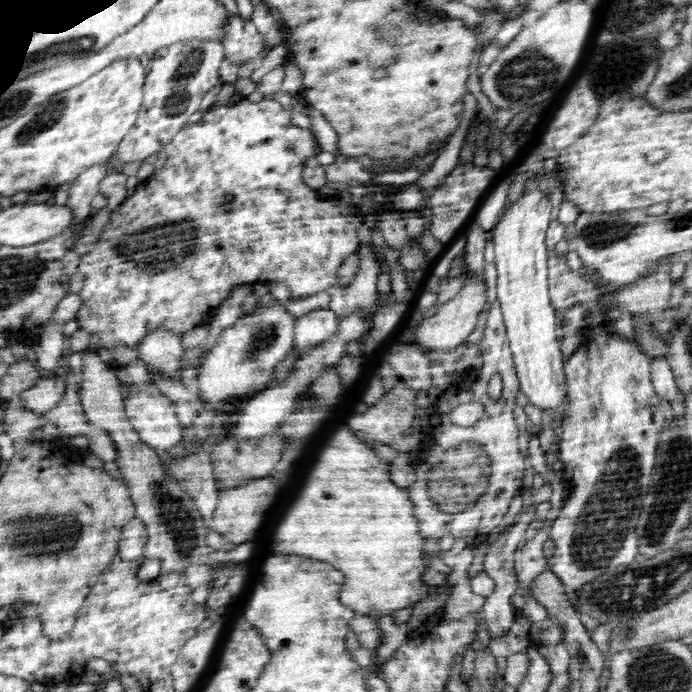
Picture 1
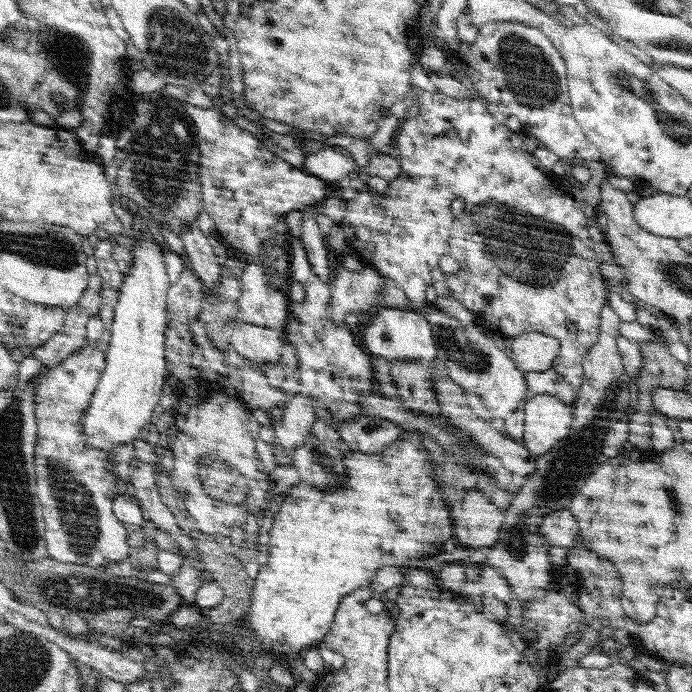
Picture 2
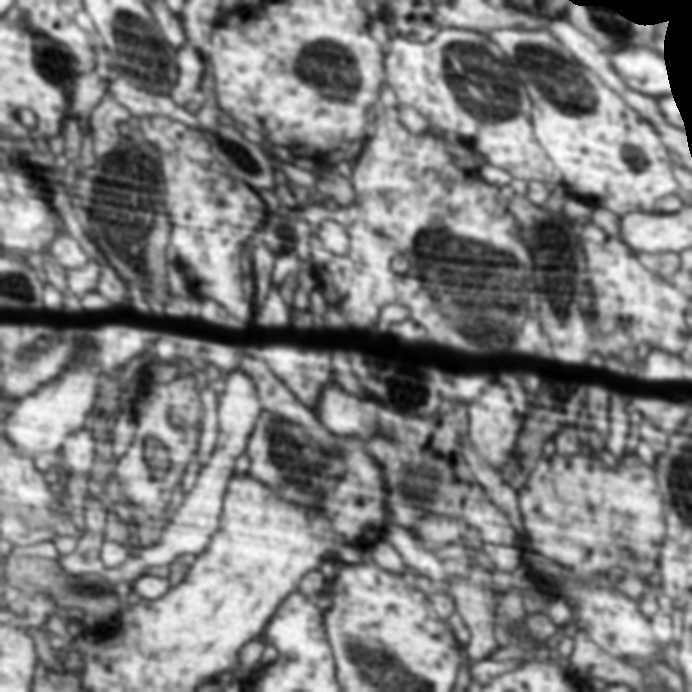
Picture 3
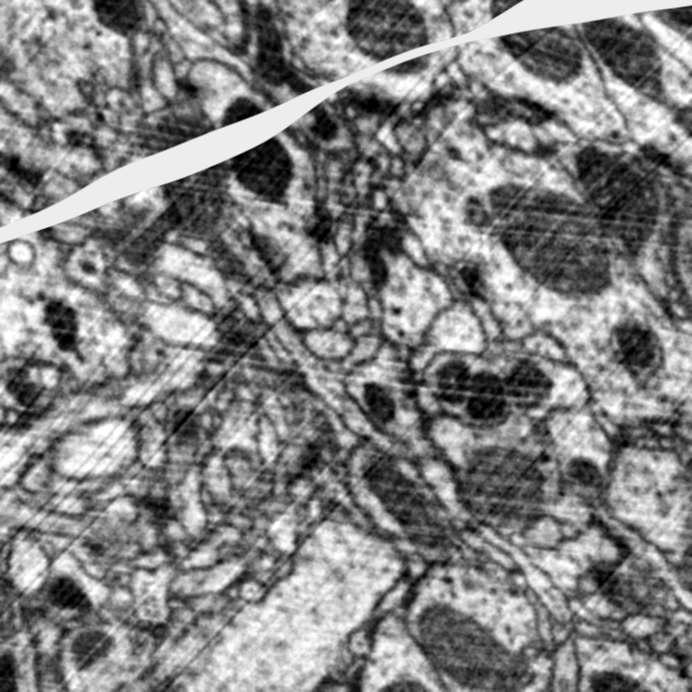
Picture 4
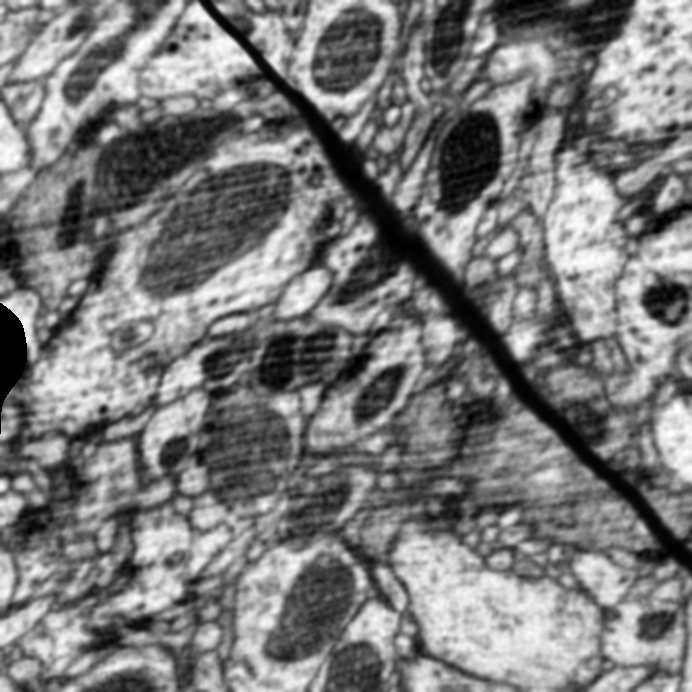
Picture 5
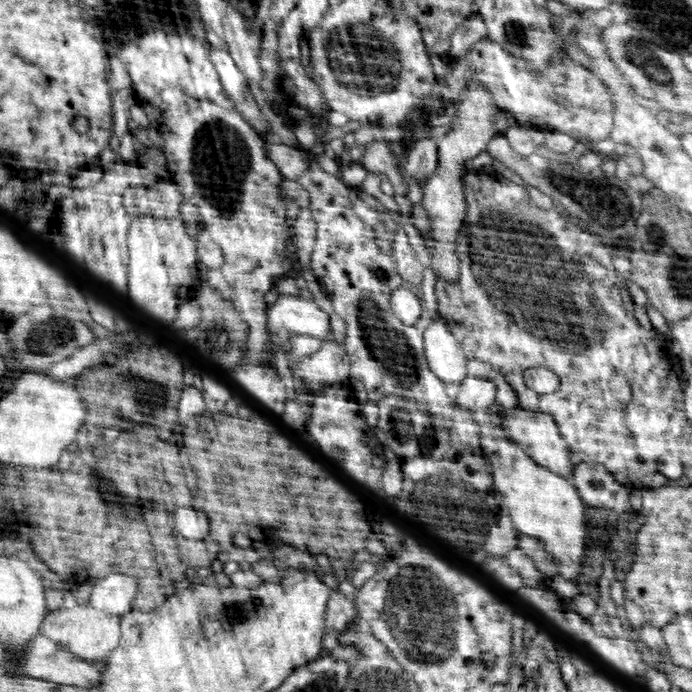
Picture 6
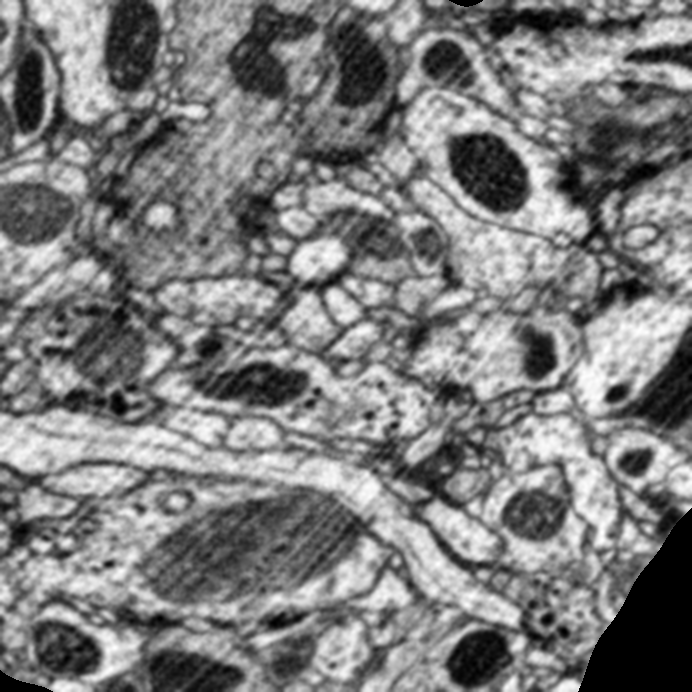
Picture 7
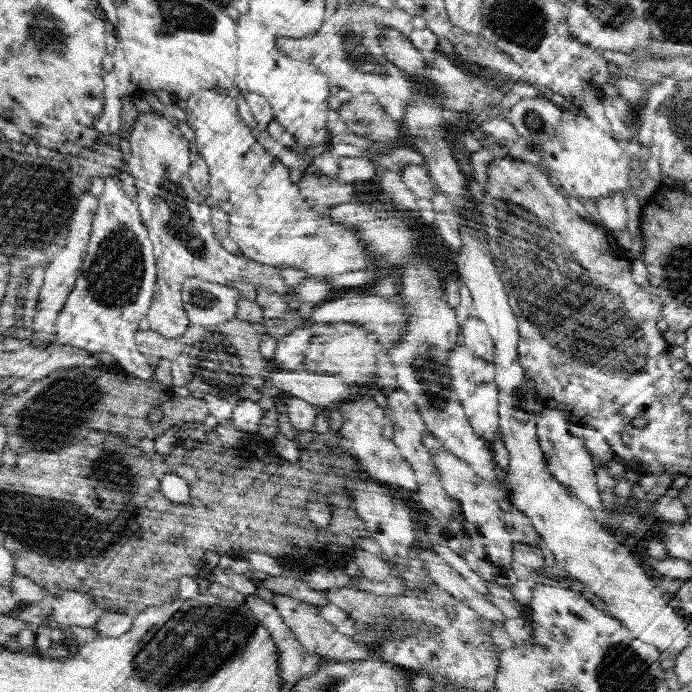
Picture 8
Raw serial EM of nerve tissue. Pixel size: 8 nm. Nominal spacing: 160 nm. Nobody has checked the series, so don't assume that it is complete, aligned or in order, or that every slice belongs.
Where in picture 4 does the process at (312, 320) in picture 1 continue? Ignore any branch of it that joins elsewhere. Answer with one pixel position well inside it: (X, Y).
(457, 329)

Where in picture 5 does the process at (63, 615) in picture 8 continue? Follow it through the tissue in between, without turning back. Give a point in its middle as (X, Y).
(607, 586)

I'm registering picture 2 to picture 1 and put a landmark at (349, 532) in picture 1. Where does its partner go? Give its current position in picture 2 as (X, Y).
(328, 555)

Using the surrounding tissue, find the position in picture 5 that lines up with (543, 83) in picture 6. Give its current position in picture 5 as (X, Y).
(209, 38)

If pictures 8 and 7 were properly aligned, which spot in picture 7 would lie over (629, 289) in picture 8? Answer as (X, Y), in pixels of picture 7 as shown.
(215, 622)

